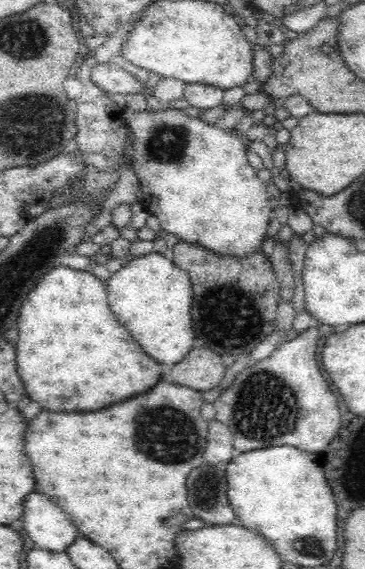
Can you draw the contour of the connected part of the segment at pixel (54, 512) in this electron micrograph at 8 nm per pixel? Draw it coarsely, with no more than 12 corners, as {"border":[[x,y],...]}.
{"border":[[43,494],[23,504],[34,546],[66,552],[79,532]]}

